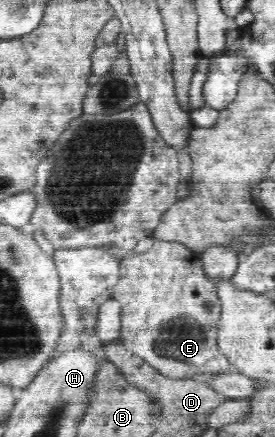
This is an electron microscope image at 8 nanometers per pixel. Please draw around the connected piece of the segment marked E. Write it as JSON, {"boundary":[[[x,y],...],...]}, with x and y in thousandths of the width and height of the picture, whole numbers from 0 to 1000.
{"boundary":[[[560,549],[535,577],[451,588],[436,620],[433,641],[407,661],[407,680],[440,698],[444,767],[433,776],[465,803],[520,817],[589,858],[618,863],[855,851],[855,842],[829,833],[785,789],[804,723],[800,657],[742,632],[716,579],[684,574],[684,568],[640,554]]]}

